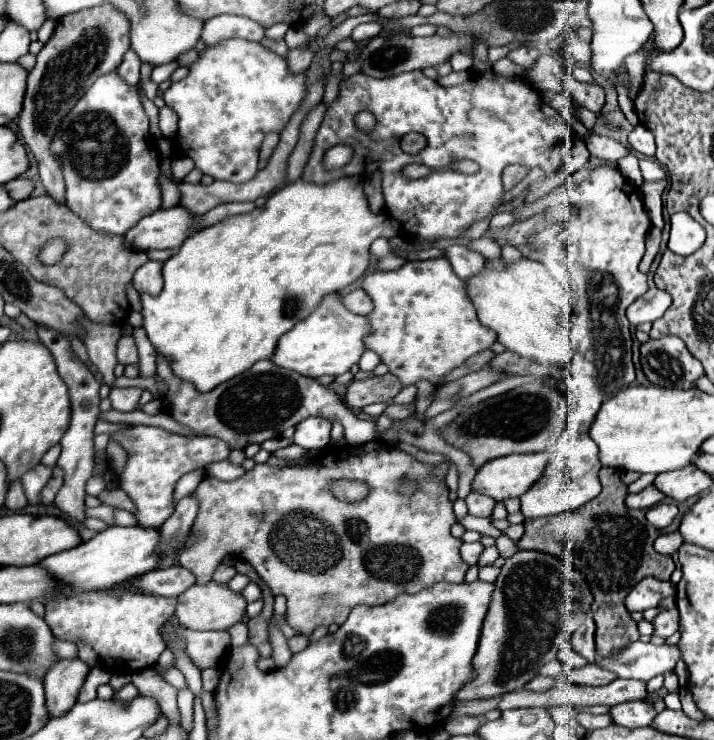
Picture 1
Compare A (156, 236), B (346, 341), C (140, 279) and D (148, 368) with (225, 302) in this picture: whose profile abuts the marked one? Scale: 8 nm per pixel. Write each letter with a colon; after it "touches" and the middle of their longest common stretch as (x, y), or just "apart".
A: touches (185, 239)
B: touches (300, 321)
C: touches (161, 288)
D: touches (149, 339)

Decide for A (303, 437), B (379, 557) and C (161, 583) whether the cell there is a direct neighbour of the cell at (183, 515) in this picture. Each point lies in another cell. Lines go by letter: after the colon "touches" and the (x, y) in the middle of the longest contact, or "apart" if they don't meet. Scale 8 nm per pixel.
A: apart
B: touches (197, 511)
C: touches (166, 567)

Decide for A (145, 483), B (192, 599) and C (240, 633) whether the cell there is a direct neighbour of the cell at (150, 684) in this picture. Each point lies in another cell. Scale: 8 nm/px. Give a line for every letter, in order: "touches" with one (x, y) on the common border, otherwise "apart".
A: apart
B: apart
C: apart

